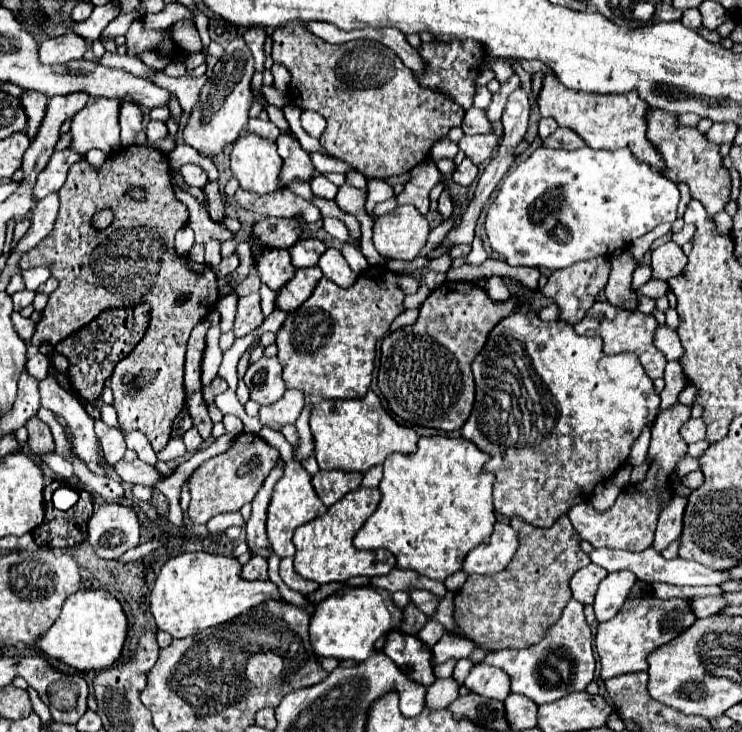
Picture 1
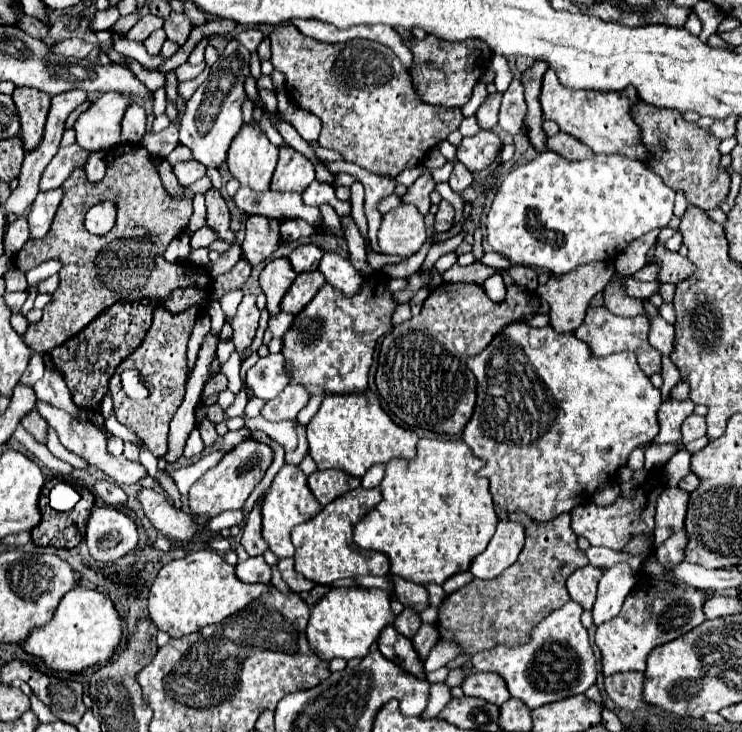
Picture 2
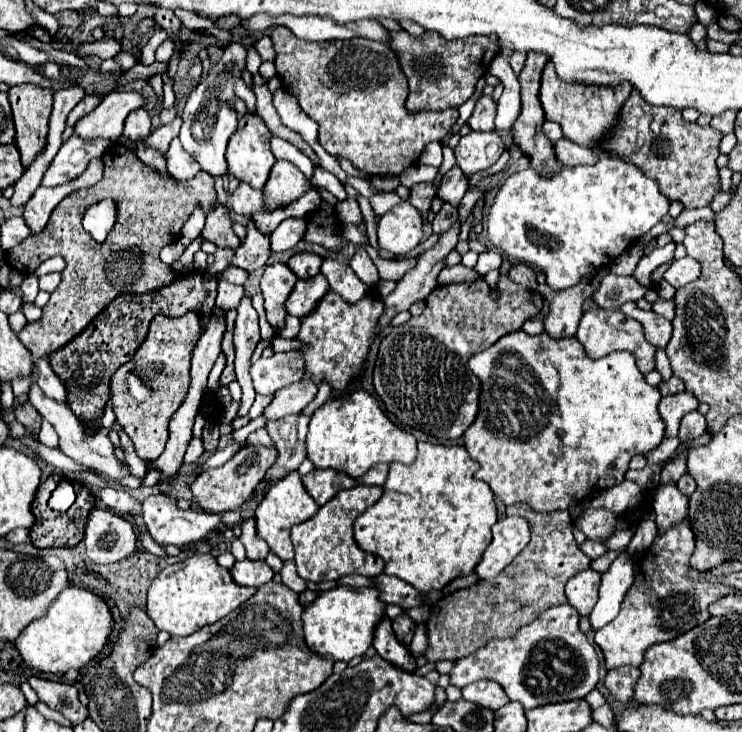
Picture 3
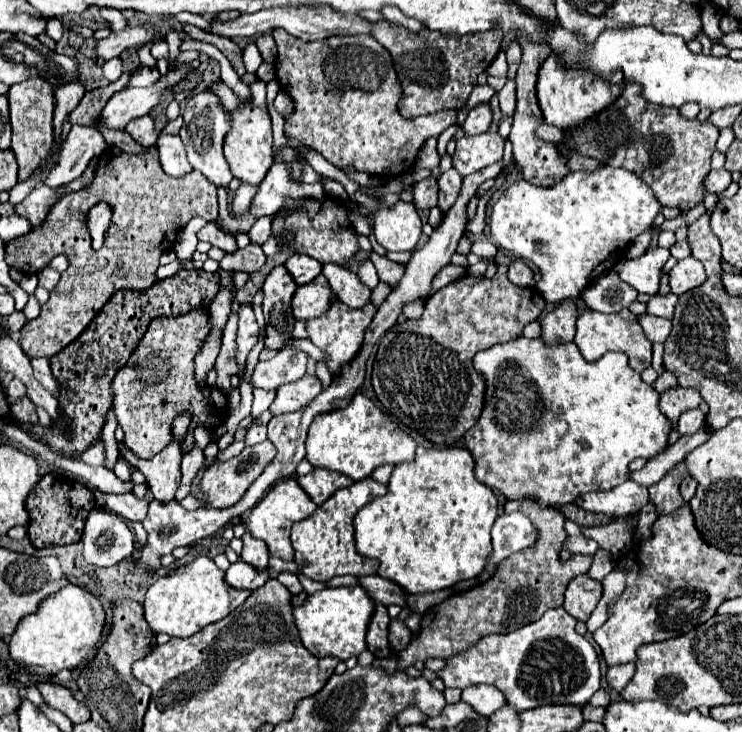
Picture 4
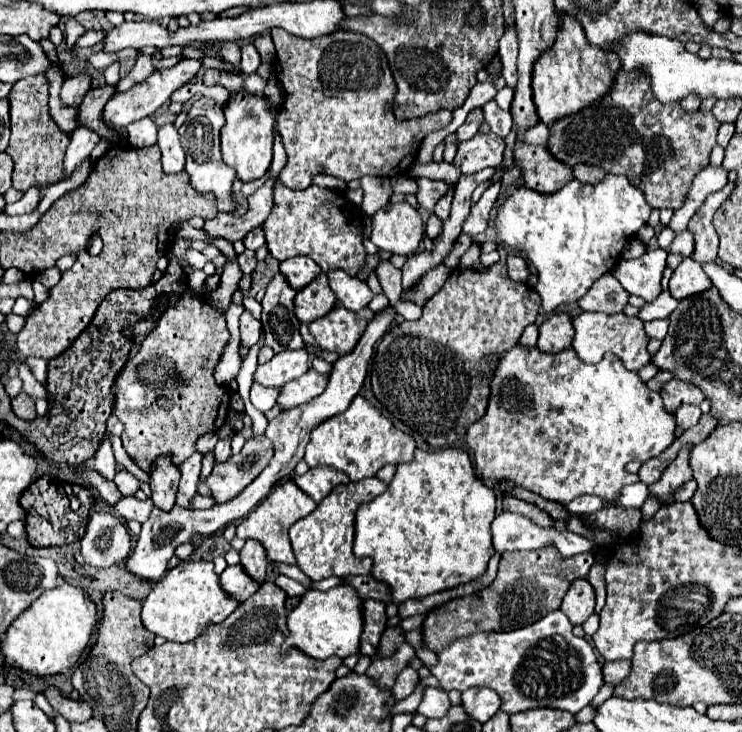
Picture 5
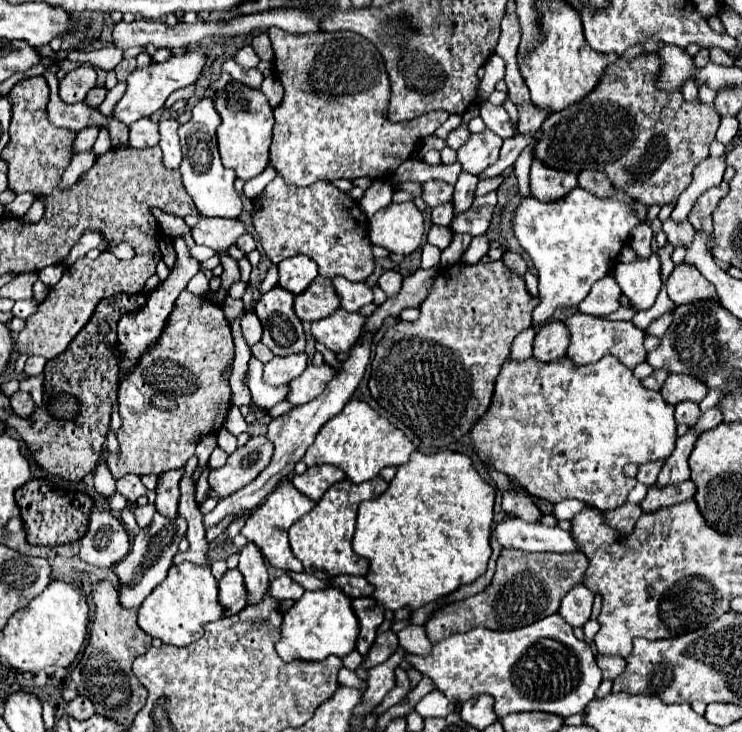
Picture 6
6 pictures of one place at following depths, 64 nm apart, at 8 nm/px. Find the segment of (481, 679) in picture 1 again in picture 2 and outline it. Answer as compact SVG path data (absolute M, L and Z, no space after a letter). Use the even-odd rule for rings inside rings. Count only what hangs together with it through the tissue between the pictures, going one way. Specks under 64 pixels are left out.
M496 672L470 674L464 680L462 690L464 690L466 696L476 696L476 698L482 698L482 700L498 704L498 706L502 706L510 698L504 678Z

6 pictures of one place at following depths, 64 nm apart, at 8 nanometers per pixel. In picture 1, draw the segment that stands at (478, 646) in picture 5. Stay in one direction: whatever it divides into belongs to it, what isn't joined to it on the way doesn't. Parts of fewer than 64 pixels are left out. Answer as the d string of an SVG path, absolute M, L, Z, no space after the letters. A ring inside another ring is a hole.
M570 600L562 612L562 618L548 630L546 638L536 646L524 650L498 650L488 654L484 662L508 672L512 692L524 694L532 698L536 704L548 704L570 692L584 690L594 678L594 652L592 632L586 624L582 604Z

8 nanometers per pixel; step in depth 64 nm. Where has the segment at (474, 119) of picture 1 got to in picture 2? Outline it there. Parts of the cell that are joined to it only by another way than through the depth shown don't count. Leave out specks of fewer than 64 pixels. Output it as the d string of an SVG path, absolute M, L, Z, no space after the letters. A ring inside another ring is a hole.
M468 116L468 118L464 118L462 120L462 124L460 124L460 134L462 136L472 136L472 134L478 134L482 128L480 128L480 124L478 124L478 120L476 120L476 116Z

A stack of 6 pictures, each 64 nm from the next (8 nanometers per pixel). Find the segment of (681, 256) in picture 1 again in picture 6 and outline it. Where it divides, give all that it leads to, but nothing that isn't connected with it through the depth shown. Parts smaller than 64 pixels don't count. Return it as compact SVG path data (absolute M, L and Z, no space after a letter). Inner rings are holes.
M688 262L674 268L674 272L670 274L670 278L666 282L666 288L668 288L670 300L676 306L716 296L714 286Z

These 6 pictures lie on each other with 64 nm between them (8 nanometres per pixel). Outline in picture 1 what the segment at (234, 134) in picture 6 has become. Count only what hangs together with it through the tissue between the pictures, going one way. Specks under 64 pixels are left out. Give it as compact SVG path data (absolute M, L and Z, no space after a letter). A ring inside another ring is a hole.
M252 132L240 134L230 154L230 166L240 186L254 194L272 194L280 190L282 158L276 152L276 144L258 138Z

